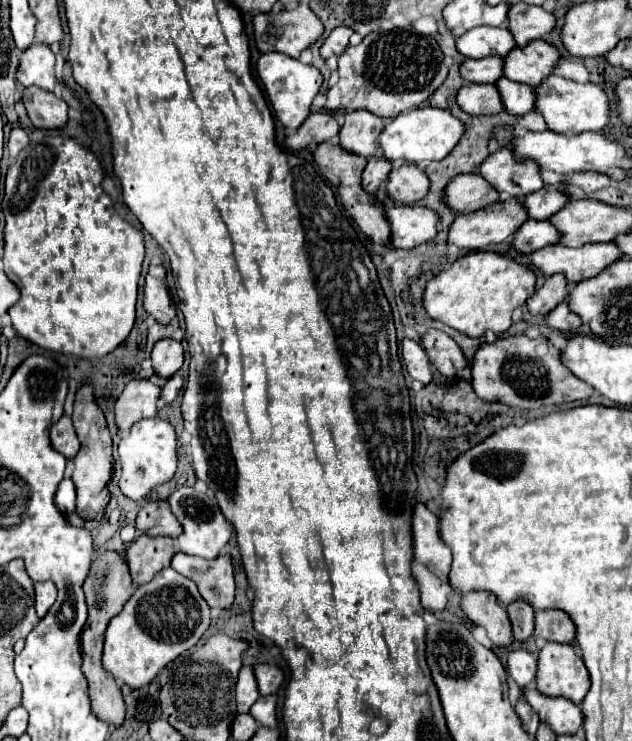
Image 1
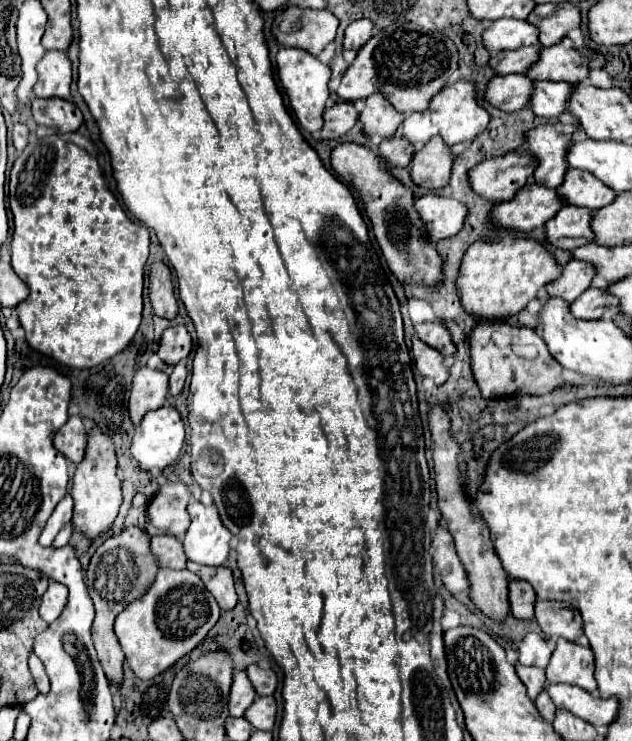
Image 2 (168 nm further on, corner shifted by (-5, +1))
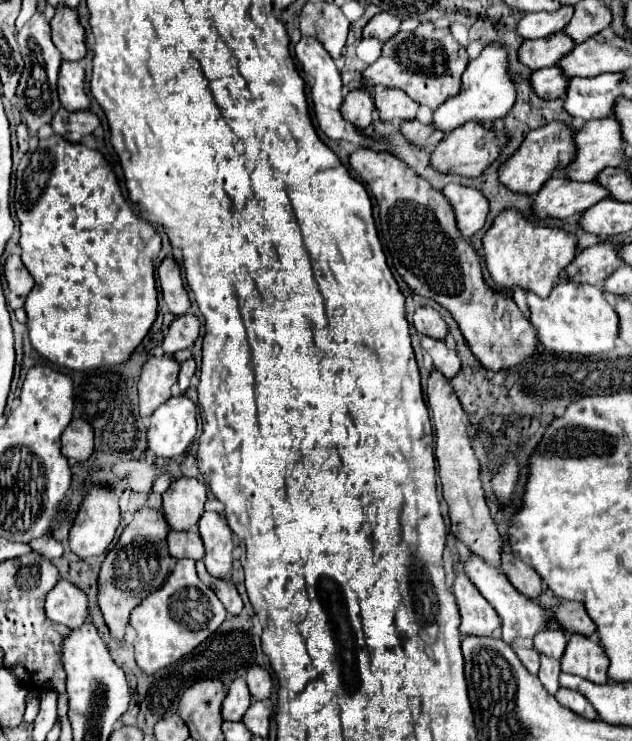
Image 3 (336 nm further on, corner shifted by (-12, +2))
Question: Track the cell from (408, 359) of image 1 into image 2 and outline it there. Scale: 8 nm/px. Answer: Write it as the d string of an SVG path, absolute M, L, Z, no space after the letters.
M413 337L413 359L415 359L415 367L423 377L431 377L435 383L445 383L449 377L449 369L443 365L443 355L429 347L427 343L423 343L421 339Z

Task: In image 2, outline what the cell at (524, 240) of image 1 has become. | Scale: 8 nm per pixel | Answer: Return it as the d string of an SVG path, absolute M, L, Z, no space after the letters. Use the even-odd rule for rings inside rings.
M565 207L561 209L547 225L545 225L545 233L547 233L547 243L559 249L577 249L581 245L587 245L593 241L595 233L591 229L591 219L593 219L593 211L585 209L585 207ZM581 227L587 233L585 239L581 235Z

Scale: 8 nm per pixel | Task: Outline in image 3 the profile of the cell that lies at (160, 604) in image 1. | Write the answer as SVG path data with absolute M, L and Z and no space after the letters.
M178 560L166 584L144 598L130 614L130 626L136 630L136 664L146 674L154 674L160 668L174 664L204 642L224 622L224 618L226 608L220 604L212 588L202 584L196 576L194 560Z

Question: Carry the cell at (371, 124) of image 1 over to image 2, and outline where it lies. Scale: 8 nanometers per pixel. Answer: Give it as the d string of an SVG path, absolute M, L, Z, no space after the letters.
M373 93L371 97L367 97L365 109L359 113L359 121L365 125L363 131L371 139L393 137L403 119L405 115L393 109L393 105L383 97L383 93Z

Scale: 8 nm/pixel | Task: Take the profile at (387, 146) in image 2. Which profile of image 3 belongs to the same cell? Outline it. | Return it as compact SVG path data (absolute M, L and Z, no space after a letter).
M418 120L402 122L400 124L400 132L410 144L414 144L418 148L424 148L424 150L432 150L442 138L442 132L434 130L432 126L424 126Z

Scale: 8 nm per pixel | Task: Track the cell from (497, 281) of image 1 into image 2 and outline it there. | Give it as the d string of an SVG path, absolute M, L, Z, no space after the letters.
M505 233L495 239L475 241L467 249L457 285L461 303L469 313L487 321L501 321L525 309L527 303L537 297L537 291L559 275L561 269L555 257L539 241Z

